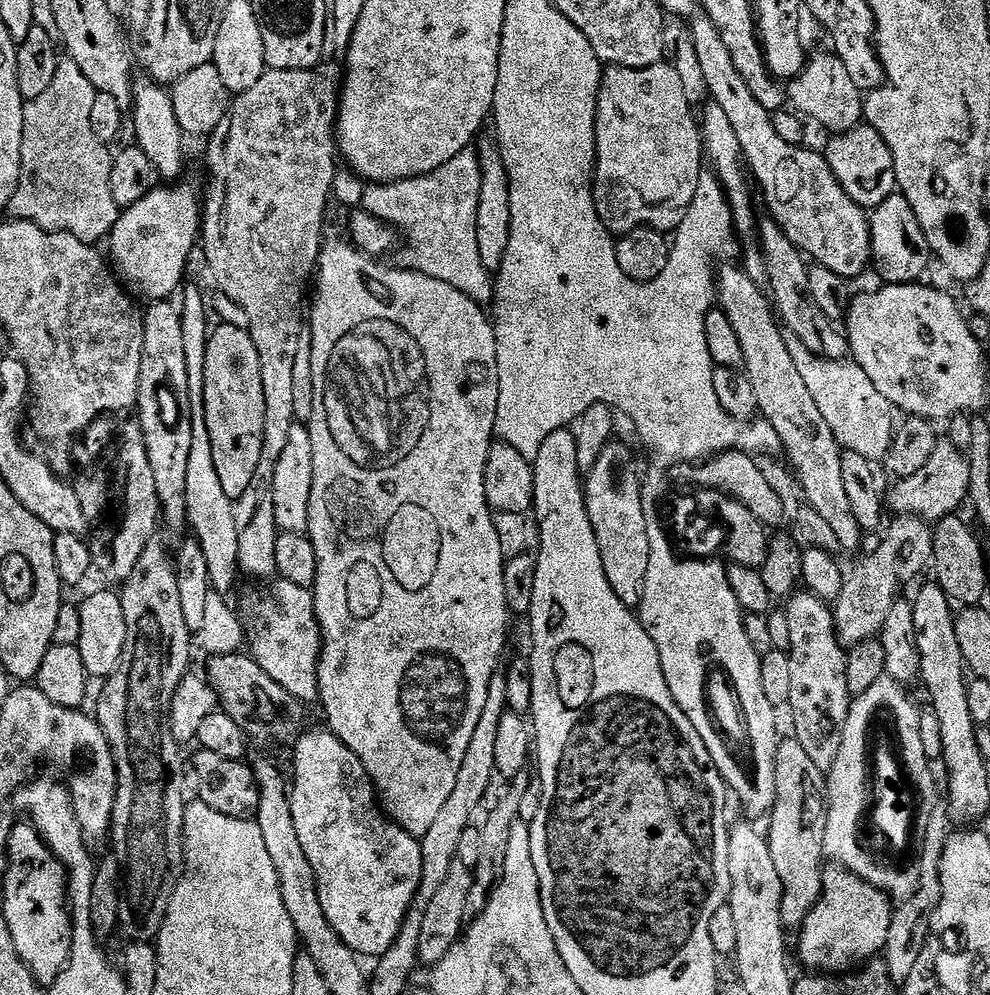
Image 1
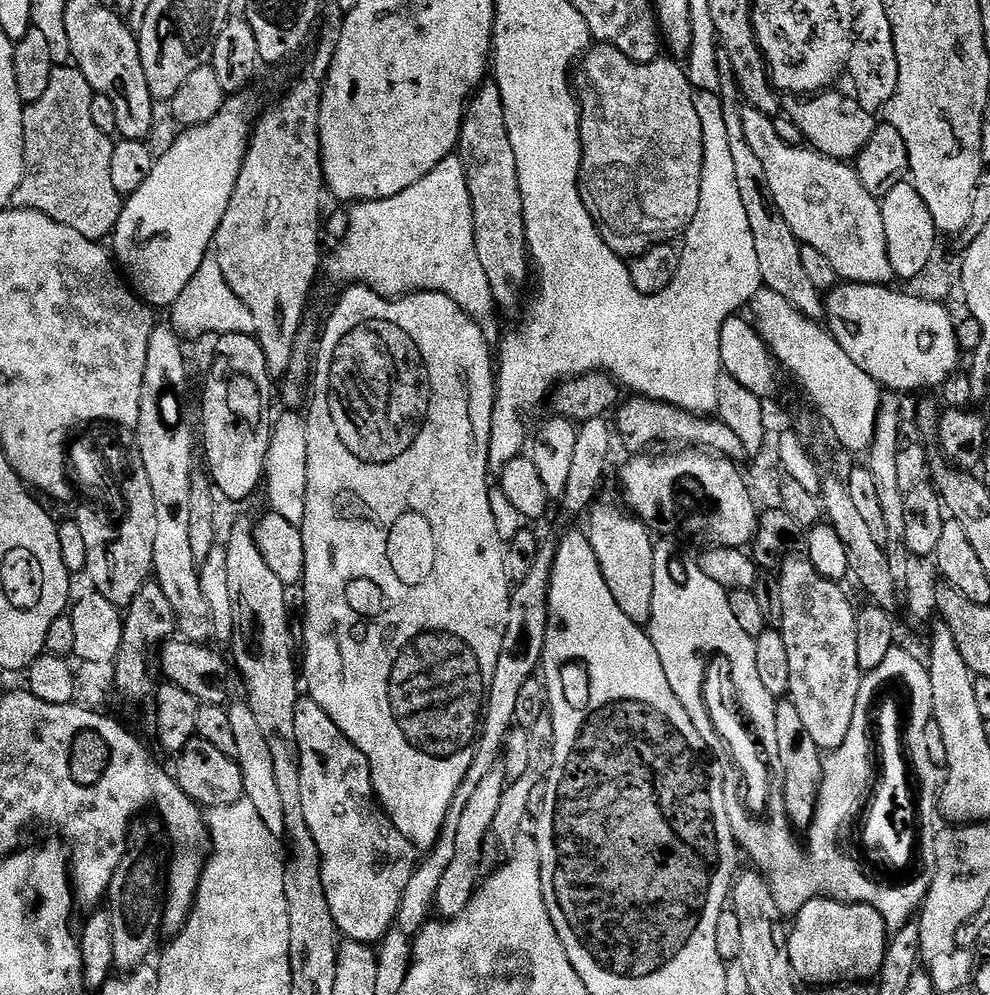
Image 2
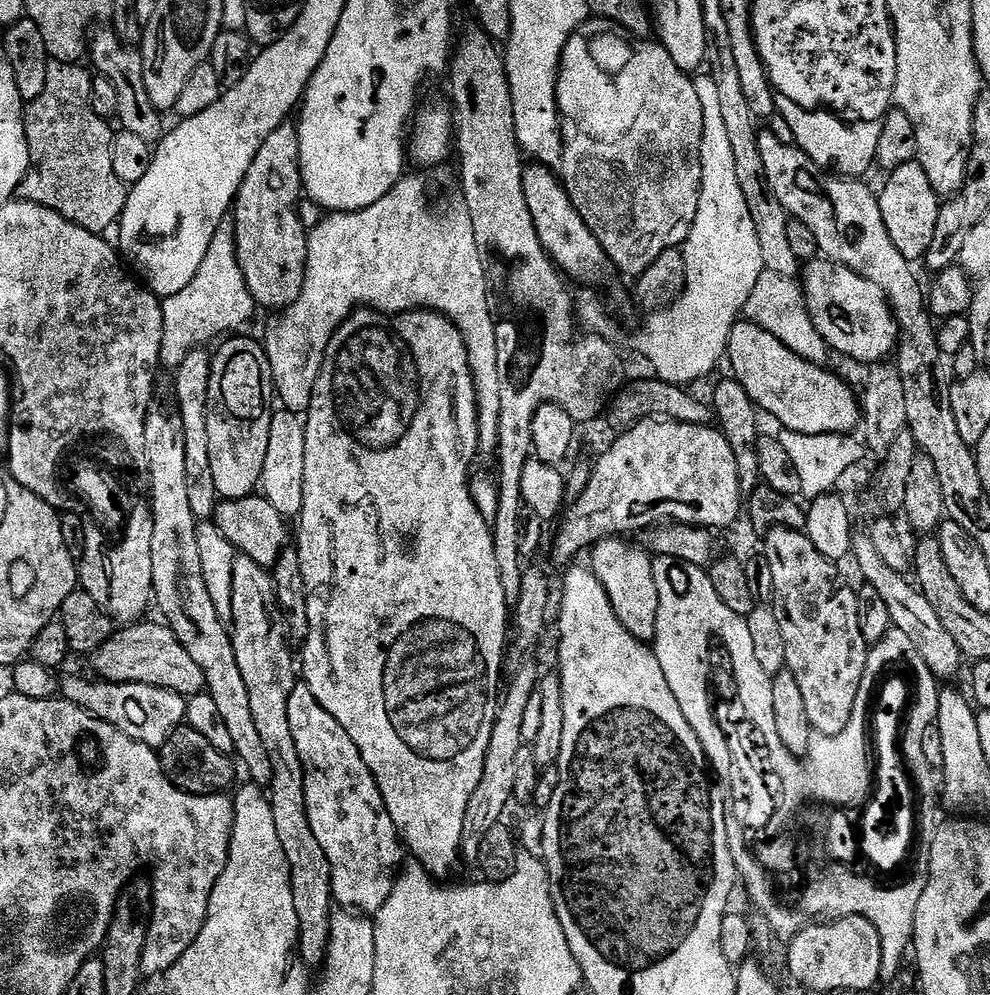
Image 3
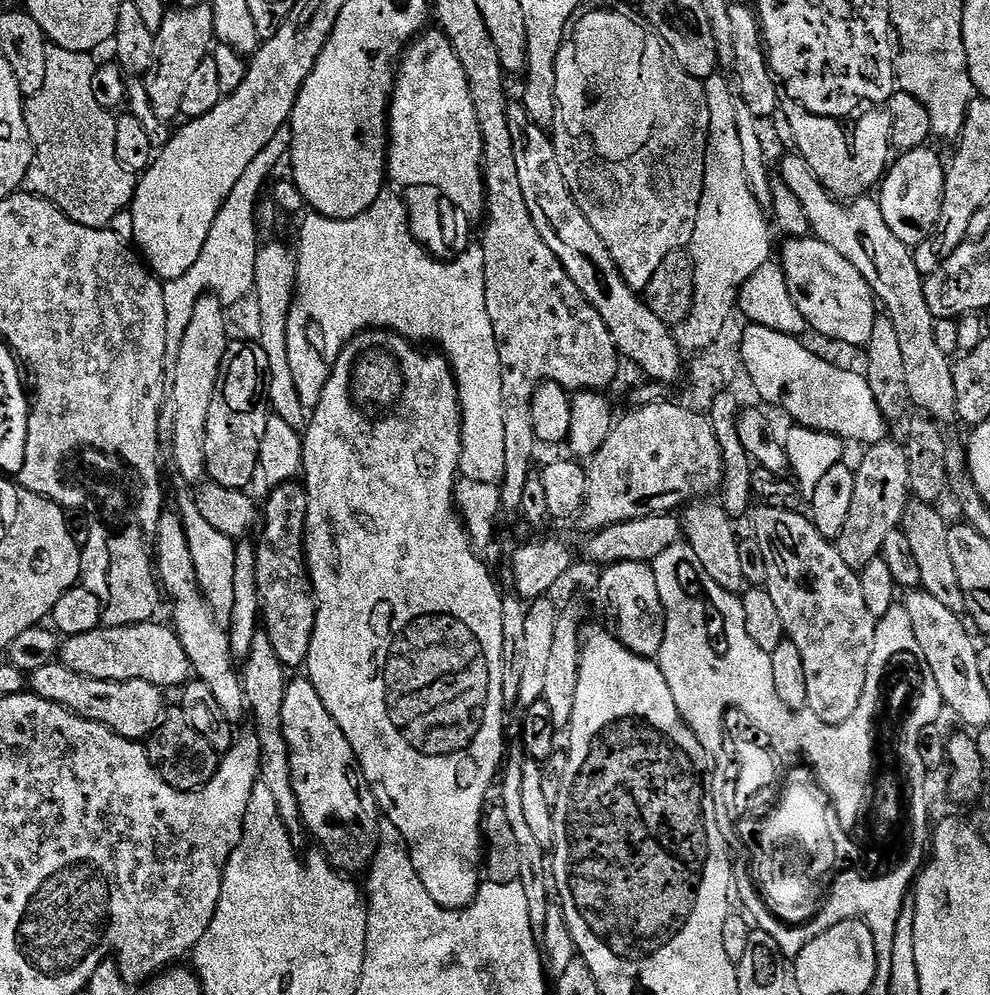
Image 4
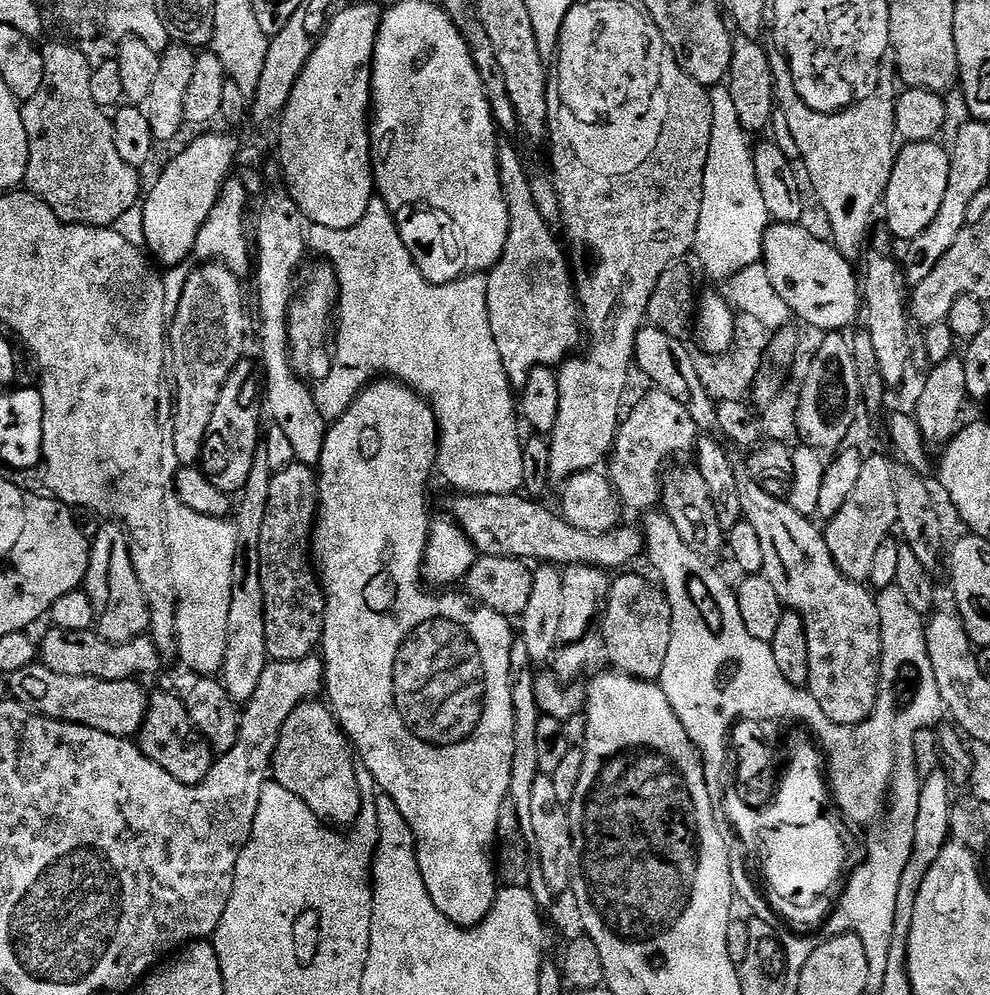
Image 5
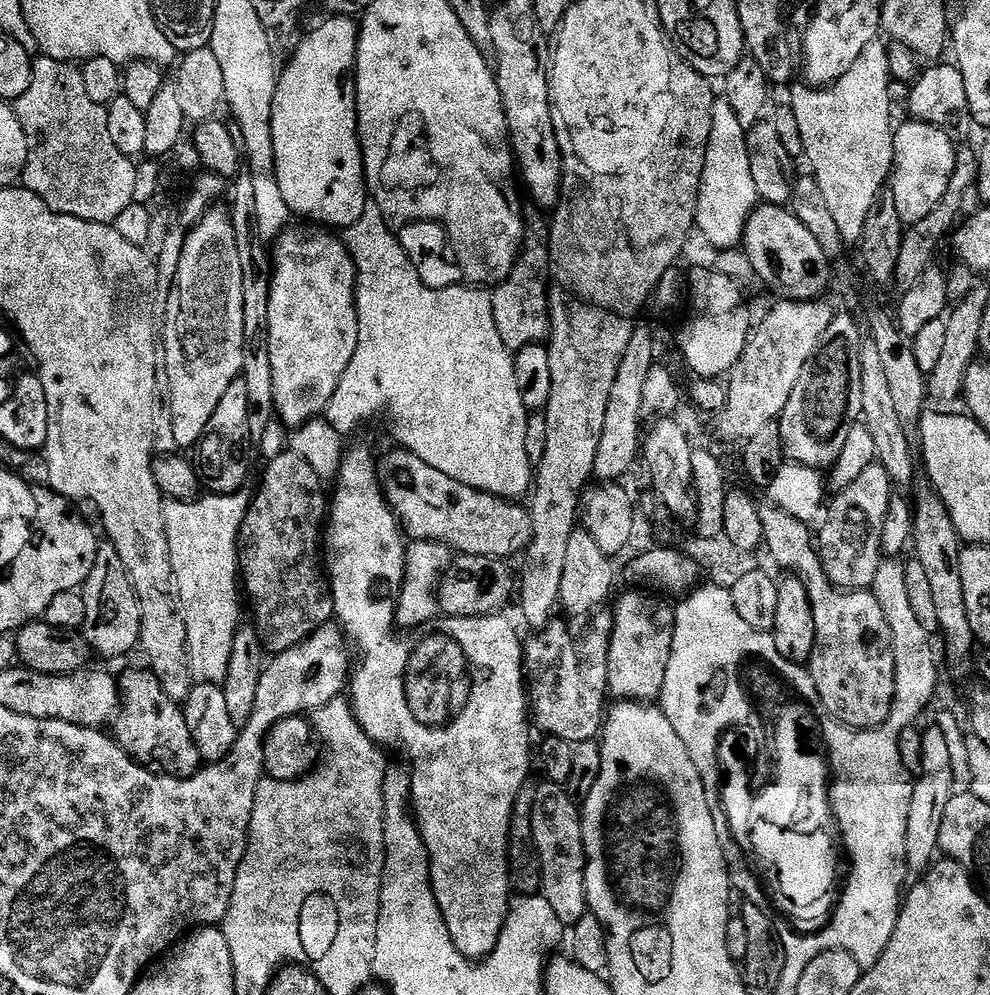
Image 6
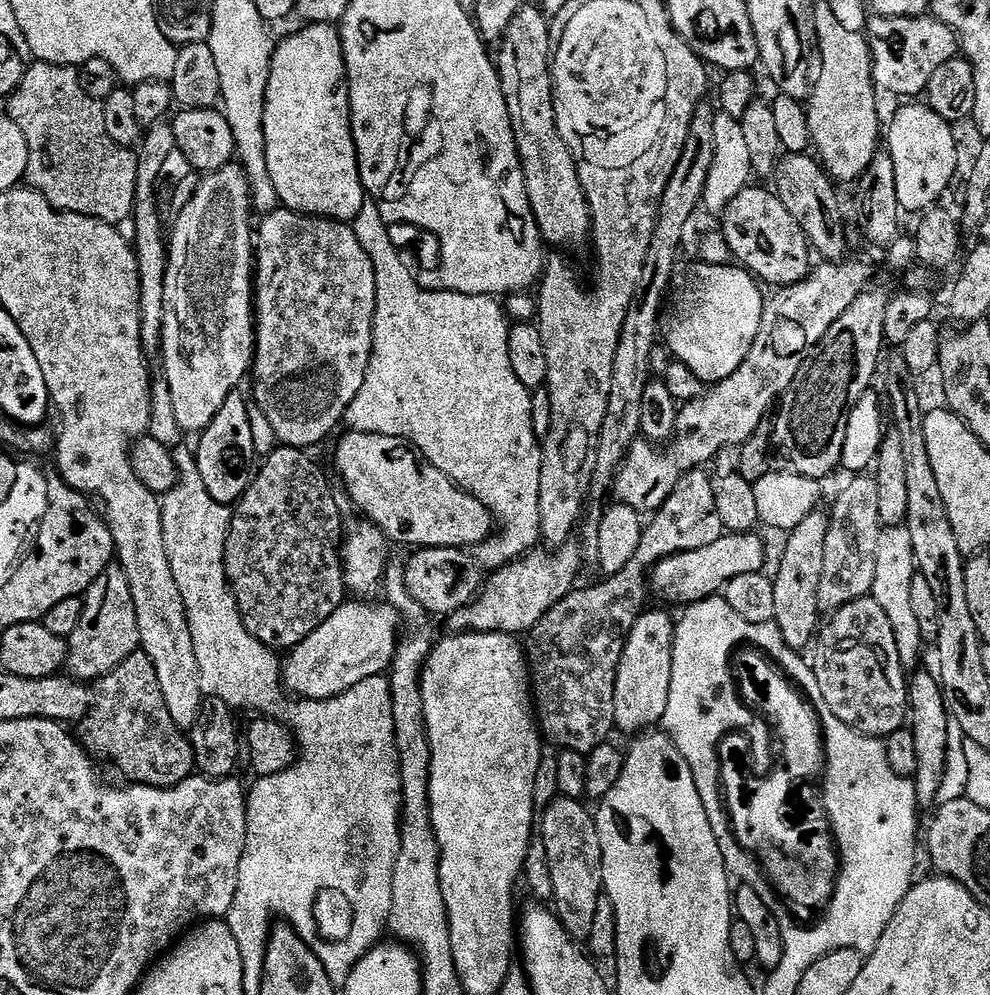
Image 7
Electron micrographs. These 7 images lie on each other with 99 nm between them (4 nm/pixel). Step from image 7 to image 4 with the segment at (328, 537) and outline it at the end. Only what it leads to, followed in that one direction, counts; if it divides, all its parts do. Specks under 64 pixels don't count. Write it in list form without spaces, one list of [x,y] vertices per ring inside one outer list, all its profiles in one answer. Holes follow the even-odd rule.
[[[293,482],[280,484],[267,494],[268,505],[262,508],[264,533],[255,545],[262,628],[285,669],[303,669],[308,663],[310,638],[314,638],[316,625],[316,595],[312,592],[312,580],[308,577],[308,561],[304,554],[308,491],[303,483]]]

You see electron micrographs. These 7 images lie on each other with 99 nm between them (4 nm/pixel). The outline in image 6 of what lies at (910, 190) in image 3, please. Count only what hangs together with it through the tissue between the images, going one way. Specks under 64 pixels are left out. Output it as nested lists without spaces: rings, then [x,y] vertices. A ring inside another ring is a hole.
[[[909,119],[907,123],[895,129],[896,153],[892,163],[890,191],[901,222],[905,226],[911,226],[926,218],[926,214],[930,214],[930,210],[934,210],[934,206],[942,202],[946,186],[950,186],[950,178],[954,174],[957,145],[952,144],[945,129],[921,120]]]

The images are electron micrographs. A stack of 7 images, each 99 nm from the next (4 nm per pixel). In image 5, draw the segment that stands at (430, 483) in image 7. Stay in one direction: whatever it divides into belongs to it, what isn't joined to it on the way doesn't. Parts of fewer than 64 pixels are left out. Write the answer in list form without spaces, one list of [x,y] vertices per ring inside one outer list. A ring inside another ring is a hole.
[[[460,494],[450,508],[450,514],[460,523],[480,556],[505,556],[525,562],[543,562],[553,566],[589,564],[591,568],[624,570],[631,560],[645,555],[646,541],[639,527],[621,526],[608,532],[587,532],[570,526],[563,515],[543,508],[540,502],[524,494],[503,496],[487,494]]]

